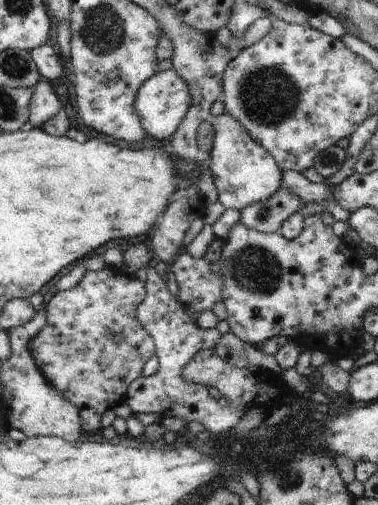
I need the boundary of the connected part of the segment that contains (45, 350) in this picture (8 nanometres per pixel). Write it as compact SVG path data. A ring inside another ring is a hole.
M106 266L100 271L86 271L73 288L51 293L46 299L48 323L40 334L31 340L29 348L43 374L54 383L57 390L79 407L84 432L102 430L103 414L109 408L125 402L129 386L143 374L145 364L157 354L154 338L137 318L137 309L145 302L147 295L146 282L127 275L119 268Z

